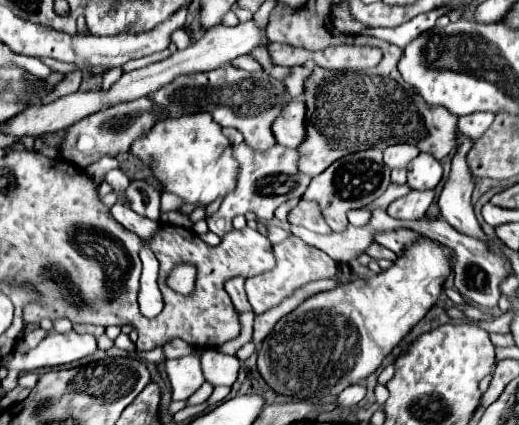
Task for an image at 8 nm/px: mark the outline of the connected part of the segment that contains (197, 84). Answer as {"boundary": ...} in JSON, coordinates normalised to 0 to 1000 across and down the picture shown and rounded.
{"boundary":[[[437,153],[410,167],[345,176],[318,205],[291,219],[287,233],[295,238],[299,271],[310,285],[399,261],[422,294],[461,304],[472,318],[472,336],[480,336],[487,351],[511,351],[526,346],[530,336],[522,289],[526,275],[534,275],[541,266],[541,252],[549,247],[549,205],[541,191],[514,181],[514,172],[507,167],[480,172]]]}

